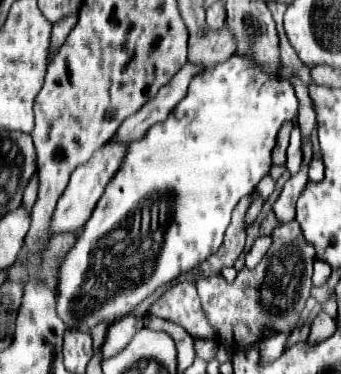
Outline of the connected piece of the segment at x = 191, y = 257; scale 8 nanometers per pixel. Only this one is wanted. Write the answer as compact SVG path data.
M235 54L229 60L213 66L211 70L203 70L201 74L197 74L197 78L193 78L193 82L189 84L189 94L173 108L173 114L169 114L169 118L165 122L151 126L147 130L145 138L141 138L139 142L131 142L127 146L127 154L121 162L121 168L115 172L115 176L105 186L105 192L103 192L101 200L97 202L91 218L85 222L83 232L77 236L75 246L61 260L59 270L57 270L57 314L65 322L65 326L69 330L83 328L85 332L89 332L101 320L113 322L115 318L131 314L131 310L135 310L137 304L141 304L147 296L151 296L159 286L171 284L175 278L179 278L185 272L191 272L201 262L205 262L211 254L215 254L219 250L219 246L223 244L223 234L229 226L231 212L233 212L235 204L243 196L253 194L255 186L261 182L261 178L267 176L269 166L271 166L271 150L275 146L275 136L277 136L281 124L285 120L295 118L297 114L299 114L299 98L295 96L295 88L289 80L285 80L285 78L273 80L273 78L261 74L259 70L253 70L245 58L239 58Z

